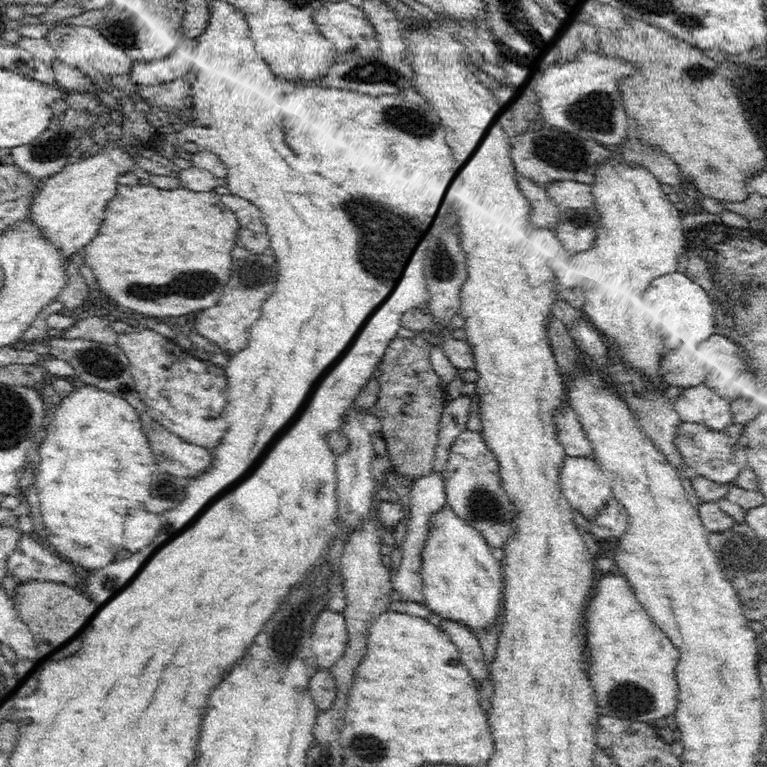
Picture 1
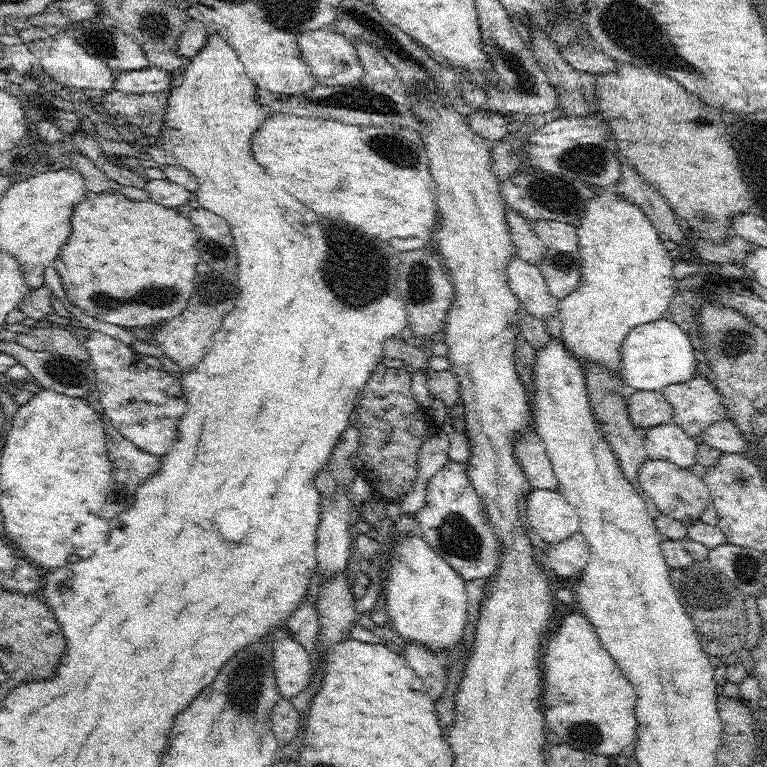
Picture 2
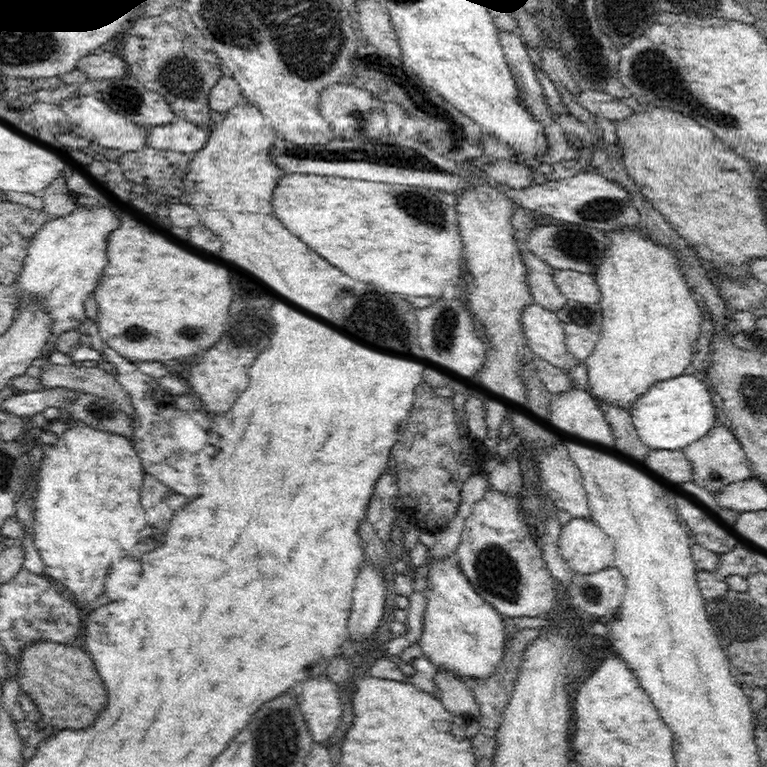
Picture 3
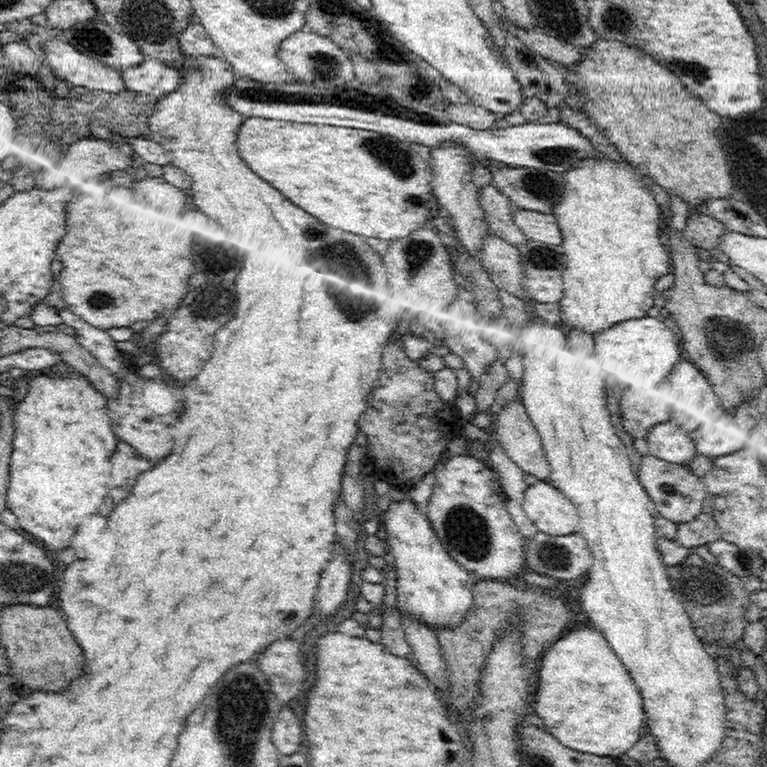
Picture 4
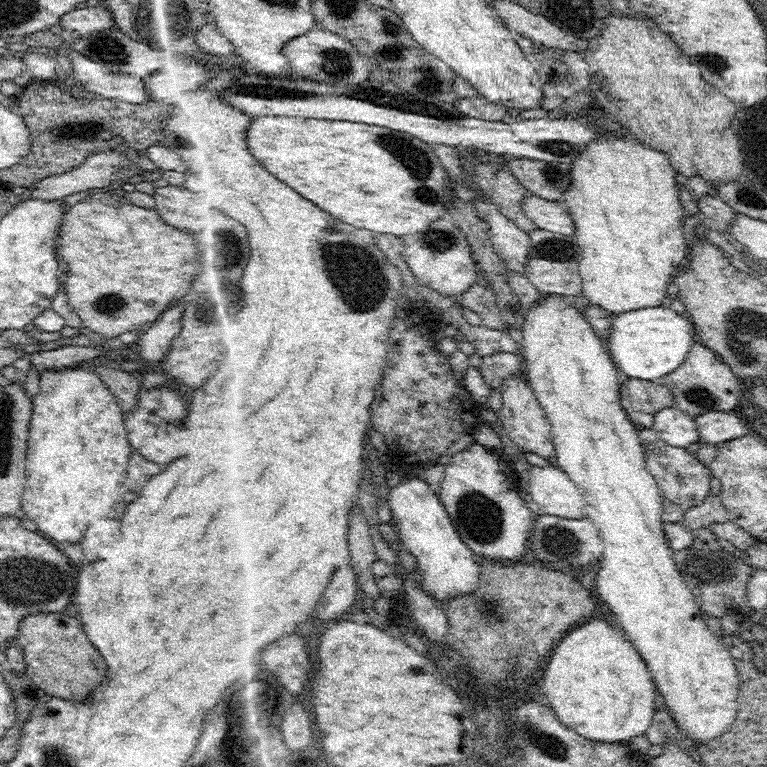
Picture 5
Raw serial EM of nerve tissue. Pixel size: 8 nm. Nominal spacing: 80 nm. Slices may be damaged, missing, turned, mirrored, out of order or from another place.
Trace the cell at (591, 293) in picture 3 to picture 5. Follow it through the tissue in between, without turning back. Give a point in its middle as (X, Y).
(548, 216)

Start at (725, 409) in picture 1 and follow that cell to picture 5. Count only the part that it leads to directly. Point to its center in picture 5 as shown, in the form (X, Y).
(673, 426)

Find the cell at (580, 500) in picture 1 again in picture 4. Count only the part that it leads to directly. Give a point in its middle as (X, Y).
(554, 514)

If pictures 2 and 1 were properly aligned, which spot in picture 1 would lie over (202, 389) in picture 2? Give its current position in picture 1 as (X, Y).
(242, 379)

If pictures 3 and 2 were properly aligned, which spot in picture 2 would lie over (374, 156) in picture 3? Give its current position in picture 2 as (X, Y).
(347, 102)

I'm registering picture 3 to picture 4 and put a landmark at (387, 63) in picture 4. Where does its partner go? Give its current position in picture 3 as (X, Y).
(420, 117)

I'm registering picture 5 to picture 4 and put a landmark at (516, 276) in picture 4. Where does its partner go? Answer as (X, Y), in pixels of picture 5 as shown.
(535, 268)

